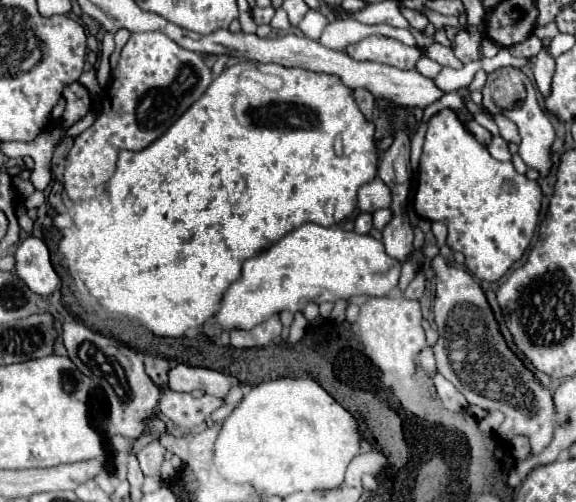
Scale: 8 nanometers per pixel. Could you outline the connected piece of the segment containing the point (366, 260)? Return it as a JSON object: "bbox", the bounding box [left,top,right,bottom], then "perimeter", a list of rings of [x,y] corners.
{"bbox":[203,223,401,341],"perimeter":[[[305,223],[287,233],[267,251],[243,263],[241,277],[223,293],[221,305],[213,315],[215,323],[207,325],[203,333],[215,341],[221,331],[249,331],[281,311],[303,311],[301,301],[335,303],[337,299],[361,293],[369,297],[385,297],[397,287],[399,273],[401,265],[385,255],[383,243],[375,237],[345,231],[341,227]]]}

